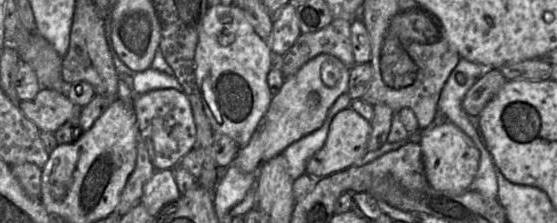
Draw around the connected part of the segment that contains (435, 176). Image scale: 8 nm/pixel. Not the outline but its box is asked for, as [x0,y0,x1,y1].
[398,108,480,194]

